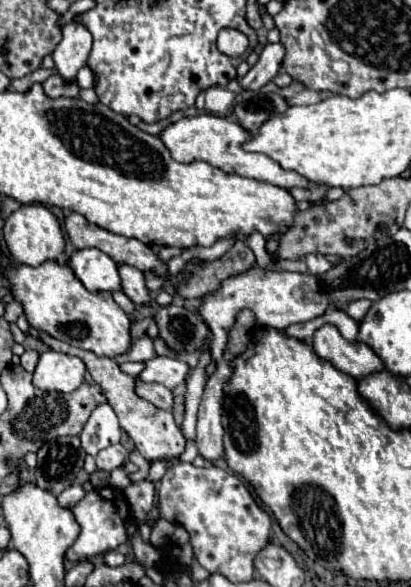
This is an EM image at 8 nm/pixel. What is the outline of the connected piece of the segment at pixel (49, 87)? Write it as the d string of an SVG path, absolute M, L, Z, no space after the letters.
M52 74L52 76L42 84L42 88L44 88L44 92L46 92L48 98L60 98L60 96L72 98L72 96L78 94L78 84L72 82L70 86L66 86L66 84L62 82L62 78L58 78L58 74Z

